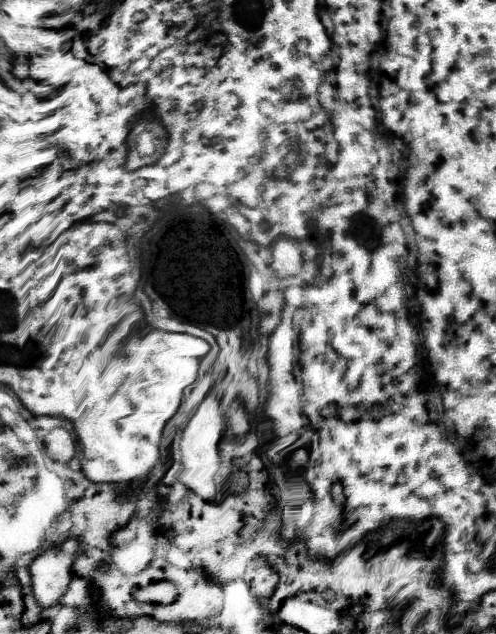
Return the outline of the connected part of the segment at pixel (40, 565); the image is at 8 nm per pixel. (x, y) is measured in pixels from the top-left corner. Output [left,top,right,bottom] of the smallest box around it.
[29,539,79,607]

